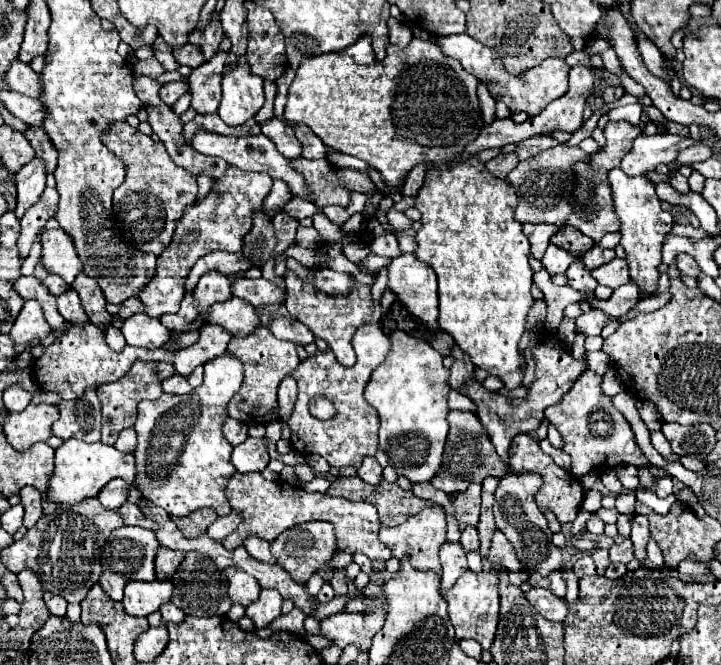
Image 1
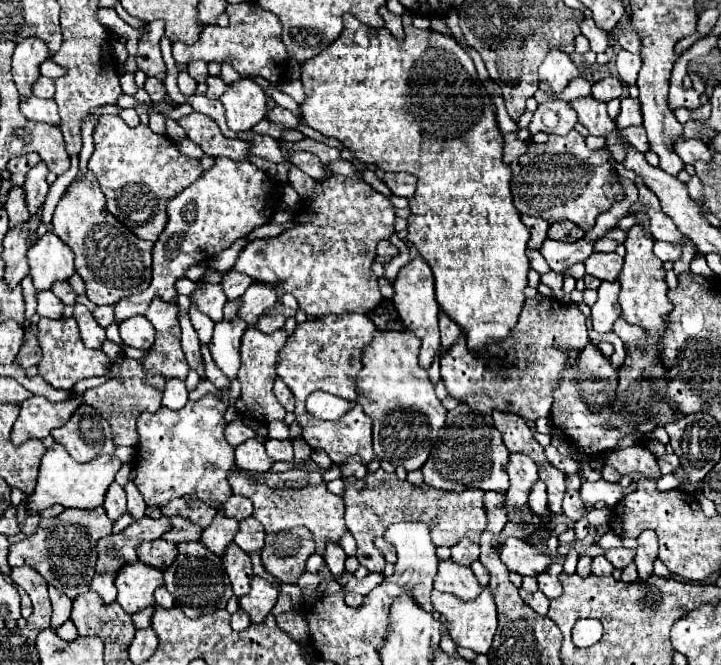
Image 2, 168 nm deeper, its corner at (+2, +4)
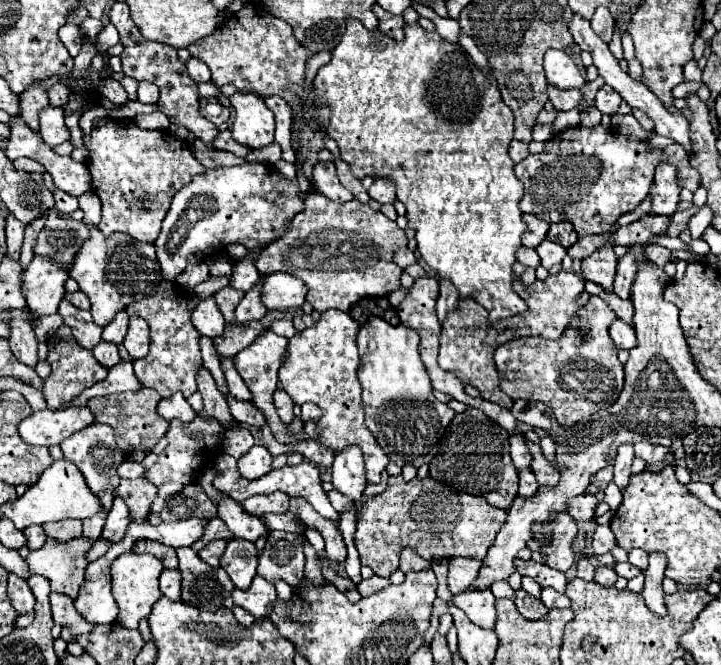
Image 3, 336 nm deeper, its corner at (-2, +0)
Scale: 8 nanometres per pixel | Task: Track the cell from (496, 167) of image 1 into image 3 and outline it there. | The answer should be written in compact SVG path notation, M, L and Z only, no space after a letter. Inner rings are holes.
M513 140L511 142L511 148L509 148L509 156L515 160L515 162L521 162L529 156L529 150L527 150L527 144L525 142L517 142Z

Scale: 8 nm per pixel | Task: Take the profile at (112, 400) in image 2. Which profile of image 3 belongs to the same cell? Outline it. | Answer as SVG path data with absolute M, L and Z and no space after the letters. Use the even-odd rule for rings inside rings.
M141 388L137 392L121 392L121 394L91 398L87 404L89 404L89 410L95 414L97 422L109 424L113 428L115 440L119 444L123 458L131 462L141 462L157 446L157 442L165 436L169 428L169 422L165 422L157 414L159 400L161 396L153 388Z

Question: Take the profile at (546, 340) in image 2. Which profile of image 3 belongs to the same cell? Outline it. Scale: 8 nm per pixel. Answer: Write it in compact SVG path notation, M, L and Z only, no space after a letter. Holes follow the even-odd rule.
M561 270L559 274L547 276L545 280L535 280L529 288L523 286L519 276L515 276L513 288L527 304L527 310L523 314L517 314L509 320L489 322L489 314L485 312L485 308L481 308L481 304L477 304L475 300L459 300L457 308L449 312L449 316L445 318L439 348L439 366L443 370L453 372L463 384L475 386L485 400L495 402L503 408L511 408L513 400L499 388L499 374L493 362L495 348L519 336L543 336L557 340L565 332L569 322L575 318L575 312L579 310L575 298L579 292L583 292L585 280L577 276L573 270Z

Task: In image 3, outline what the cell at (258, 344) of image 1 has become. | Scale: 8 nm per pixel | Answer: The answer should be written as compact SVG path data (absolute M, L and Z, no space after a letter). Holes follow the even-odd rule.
M265 330L261 336L257 336L257 340L253 340L253 344L243 348L233 358L233 362L235 362L237 372L245 380L247 388L253 392L253 404L267 416L267 424L269 424L271 434L275 436L275 440L281 442L281 444L297 444L299 440L307 440L305 432L299 432L299 434L289 432L287 425L279 420L279 416L275 412L275 406L273 406L273 392L277 390L277 370L279 370L279 364L281 364L281 354L287 348L287 342L289 342L287 338L277 336L273 330Z

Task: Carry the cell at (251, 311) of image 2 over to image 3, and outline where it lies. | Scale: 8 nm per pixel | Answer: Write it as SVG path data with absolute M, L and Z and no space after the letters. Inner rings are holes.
M283 272L265 276L263 302L269 310L301 308L301 304L305 302L305 296L307 296L307 288L303 280Z

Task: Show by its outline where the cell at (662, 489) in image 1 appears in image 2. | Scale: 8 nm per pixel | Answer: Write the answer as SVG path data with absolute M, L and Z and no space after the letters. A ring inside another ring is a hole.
M629 446L629 448L613 450L607 456L605 464L613 466L621 476L631 474L631 472L639 472L639 474L653 478L653 480L661 478L661 470L657 466L657 460L645 446Z

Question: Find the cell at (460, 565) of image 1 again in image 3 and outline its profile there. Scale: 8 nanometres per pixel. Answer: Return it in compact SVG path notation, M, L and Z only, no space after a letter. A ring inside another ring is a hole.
M491 590L483 592L461 592L451 598L451 602L461 608L469 620L481 628L495 628L497 622L497 612L495 612L495 596Z

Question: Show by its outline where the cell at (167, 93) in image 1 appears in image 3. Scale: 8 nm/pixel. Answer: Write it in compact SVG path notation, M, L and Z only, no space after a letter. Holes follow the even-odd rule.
M139 82L137 100L143 102L143 104L157 104L157 100L159 100L159 88L155 84L149 84L149 82Z

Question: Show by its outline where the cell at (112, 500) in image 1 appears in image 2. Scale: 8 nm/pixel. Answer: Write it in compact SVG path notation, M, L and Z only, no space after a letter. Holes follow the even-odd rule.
M113 482L105 494L103 508L111 520L117 520L125 512L125 490L117 482Z

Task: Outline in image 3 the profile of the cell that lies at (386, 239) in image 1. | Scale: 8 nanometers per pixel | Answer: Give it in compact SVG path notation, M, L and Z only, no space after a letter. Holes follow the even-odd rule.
M401 248L401 250L395 252L395 262L397 262L401 268L407 268L407 266L415 264L417 258L415 258L415 254L413 254L409 248Z

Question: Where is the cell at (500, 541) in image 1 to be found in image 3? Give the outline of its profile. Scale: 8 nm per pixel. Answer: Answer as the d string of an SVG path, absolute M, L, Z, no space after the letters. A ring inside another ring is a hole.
M515 560L515 566L517 566L517 572L519 572L521 576L531 576L541 588L551 586L551 588L555 588L555 590L561 592L561 594L563 594L565 588L567 588L567 578L565 578L565 574L559 572L559 570L549 568L547 564L539 564L539 562L533 562L533 560L527 560L527 562Z

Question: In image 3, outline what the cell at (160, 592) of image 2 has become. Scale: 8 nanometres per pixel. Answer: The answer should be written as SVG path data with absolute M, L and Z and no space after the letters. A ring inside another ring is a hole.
M179 570L161 572L161 592L171 600L181 598L181 572Z

